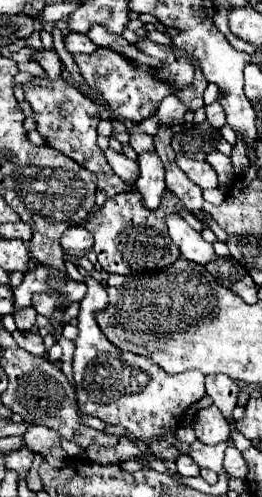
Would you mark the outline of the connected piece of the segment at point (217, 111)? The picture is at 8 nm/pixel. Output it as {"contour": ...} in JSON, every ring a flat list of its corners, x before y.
{"contour":[[219,94,219,98,211,106,205,106,205,110,207,110,207,122,213,128,221,128,225,124,225,114,223,114,223,106,221,106,221,98,223,98,223,94]]}

